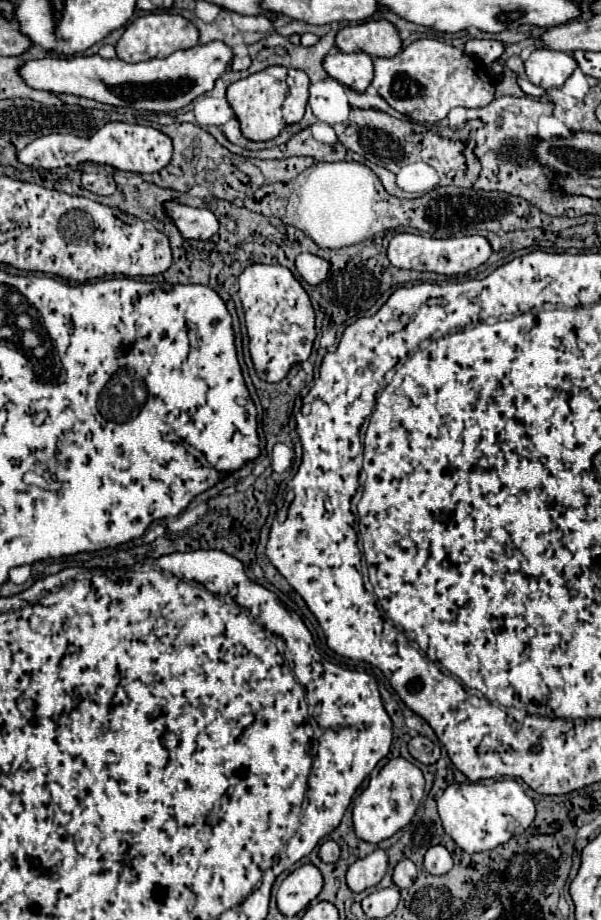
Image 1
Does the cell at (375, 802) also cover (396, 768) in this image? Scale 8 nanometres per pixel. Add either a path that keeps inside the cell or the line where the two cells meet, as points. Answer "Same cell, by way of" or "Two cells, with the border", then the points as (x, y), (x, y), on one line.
Same cell, by way of (371, 792)

